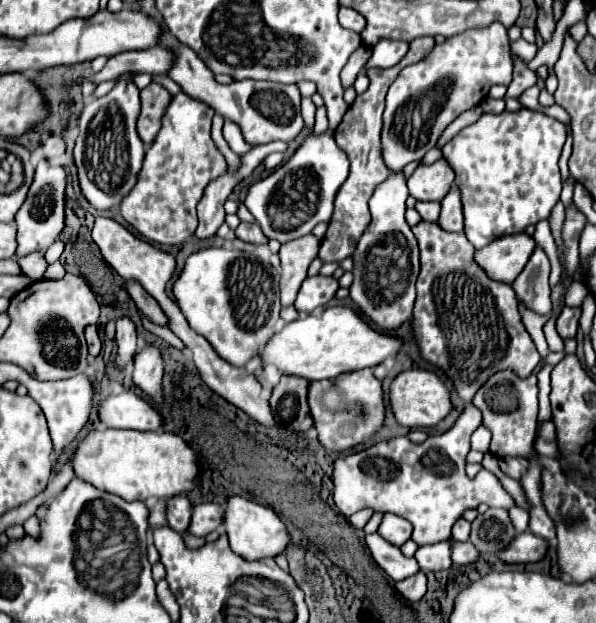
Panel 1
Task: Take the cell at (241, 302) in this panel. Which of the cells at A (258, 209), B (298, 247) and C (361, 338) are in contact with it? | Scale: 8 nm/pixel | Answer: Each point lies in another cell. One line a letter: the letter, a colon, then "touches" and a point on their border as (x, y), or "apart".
A: apart
B: touches (278, 288)
C: touches (265, 343)

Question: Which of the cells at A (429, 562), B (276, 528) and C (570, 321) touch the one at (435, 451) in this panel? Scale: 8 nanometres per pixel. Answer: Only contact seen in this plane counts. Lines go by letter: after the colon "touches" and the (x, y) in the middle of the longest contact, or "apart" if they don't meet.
A: touches (434, 542)
B: apart
C: apart

